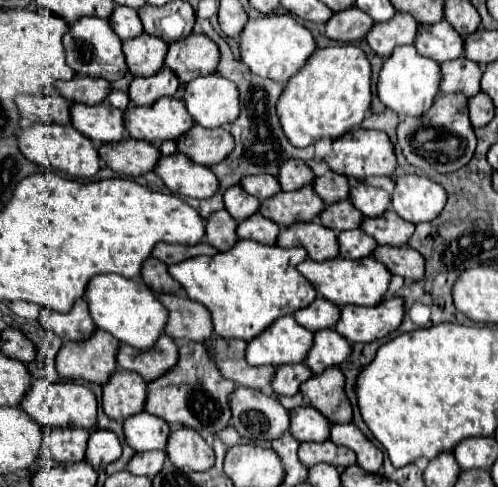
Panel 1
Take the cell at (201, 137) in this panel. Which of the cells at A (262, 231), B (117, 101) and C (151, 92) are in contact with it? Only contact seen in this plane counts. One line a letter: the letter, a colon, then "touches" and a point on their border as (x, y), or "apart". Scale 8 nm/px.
A: apart
B: apart
C: apart

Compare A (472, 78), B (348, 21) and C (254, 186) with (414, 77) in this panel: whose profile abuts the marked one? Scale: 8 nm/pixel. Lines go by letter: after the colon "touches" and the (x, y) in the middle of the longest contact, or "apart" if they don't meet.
A: touches (441, 78)
B: apart
C: apart

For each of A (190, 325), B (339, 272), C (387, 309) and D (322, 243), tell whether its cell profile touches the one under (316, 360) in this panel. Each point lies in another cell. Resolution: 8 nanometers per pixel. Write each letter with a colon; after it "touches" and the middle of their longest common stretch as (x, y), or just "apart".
A: apart
B: apart
C: touches (343, 336)
D: apart

